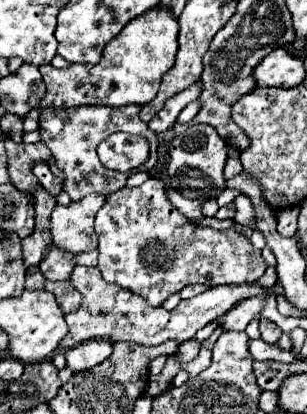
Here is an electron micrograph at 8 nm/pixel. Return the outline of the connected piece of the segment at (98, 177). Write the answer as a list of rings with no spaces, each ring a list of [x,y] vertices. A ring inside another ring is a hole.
[[[125,105],[125,109],[65,109],[65,113],[53,113],[51,109],[41,109],[41,117],[39,117],[39,125],[41,125],[41,141],[45,145],[51,147],[52,156],[55,158],[56,165],[65,174],[65,181],[63,183],[64,191],[68,193],[72,201],[79,201],[86,195],[96,193],[99,195],[107,195],[107,193],[113,193],[121,187],[125,187],[125,181],[131,173],[119,173],[119,171],[111,171],[111,169],[105,169],[97,157],[97,145],[113,135],[115,131],[123,131],[123,133],[129,133],[129,135],[141,135],[145,139],[149,139],[149,147],[151,147],[151,161],[147,161],[143,167],[139,169],[145,169],[149,171],[155,161],[157,161],[157,133],[153,133],[147,123],[141,121],[139,117],[139,111],[141,107],[137,105]]]

